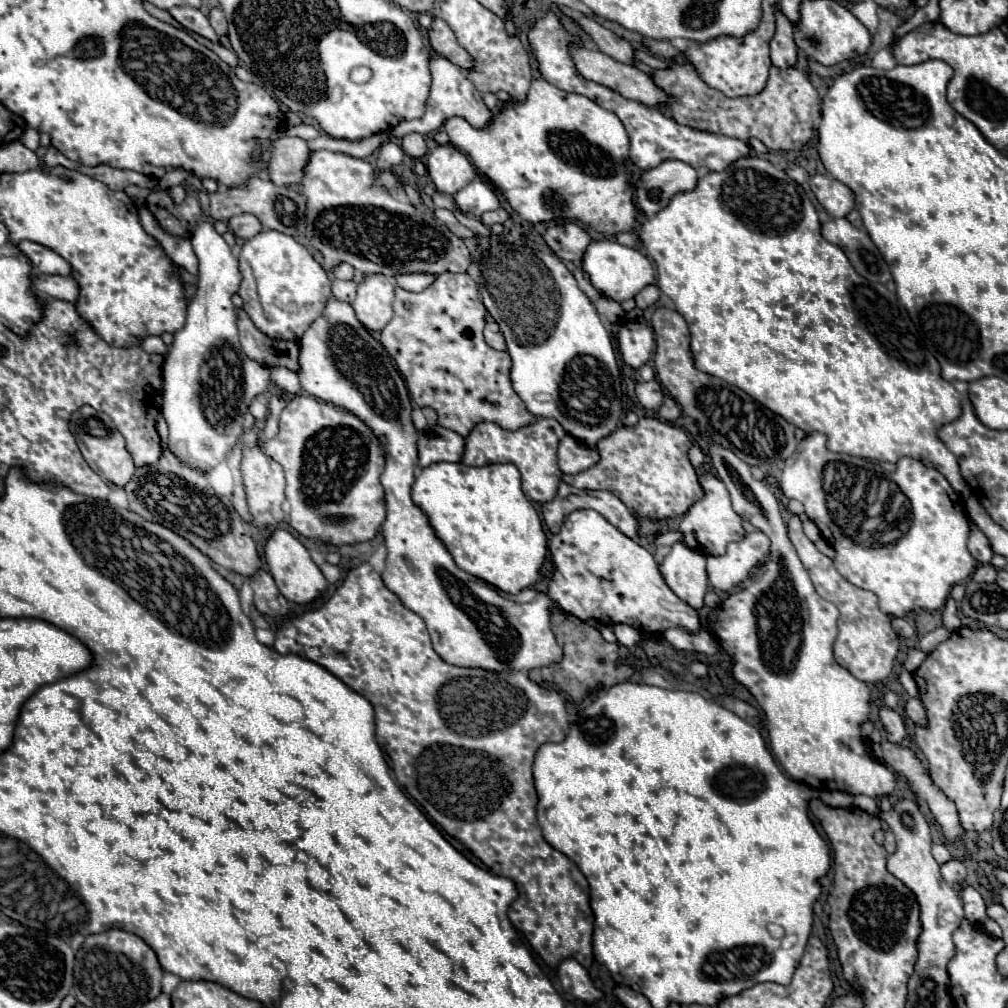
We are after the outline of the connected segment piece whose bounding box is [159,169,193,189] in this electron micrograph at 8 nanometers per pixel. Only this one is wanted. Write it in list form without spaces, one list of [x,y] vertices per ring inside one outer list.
[[[175,169],[175,171],[171,171],[171,173],[167,173],[163,179],[159,179],[159,185],[163,187],[163,189],[167,189],[167,187],[173,187],[173,185],[181,185],[187,177],[191,177],[193,173],[191,171],[181,171],[181,169]]]

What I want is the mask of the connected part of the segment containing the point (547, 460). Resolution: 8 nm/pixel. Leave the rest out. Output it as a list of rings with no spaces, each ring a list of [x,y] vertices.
[[[537,419],[533,425],[517,431],[505,431],[495,423],[477,425],[467,437],[463,463],[465,465],[491,465],[491,463],[513,463],[523,477],[523,493],[535,503],[547,503],[555,497],[561,483],[561,471],[557,467],[557,445],[565,435],[563,427],[555,419]]]

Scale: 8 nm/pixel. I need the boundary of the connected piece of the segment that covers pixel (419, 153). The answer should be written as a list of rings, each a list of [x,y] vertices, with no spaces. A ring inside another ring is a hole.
[[[409,133],[403,137],[403,143],[401,143],[403,151],[409,155],[409,157],[423,157],[427,153],[427,145],[425,145],[425,137],[419,135],[419,133]]]

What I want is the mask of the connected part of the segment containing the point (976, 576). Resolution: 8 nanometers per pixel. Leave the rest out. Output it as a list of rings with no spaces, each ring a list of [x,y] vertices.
[[[979,565],[973,573],[973,581],[979,581],[979,583],[995,583],[995,577],[997,577],[997,569],[993,565]]]

